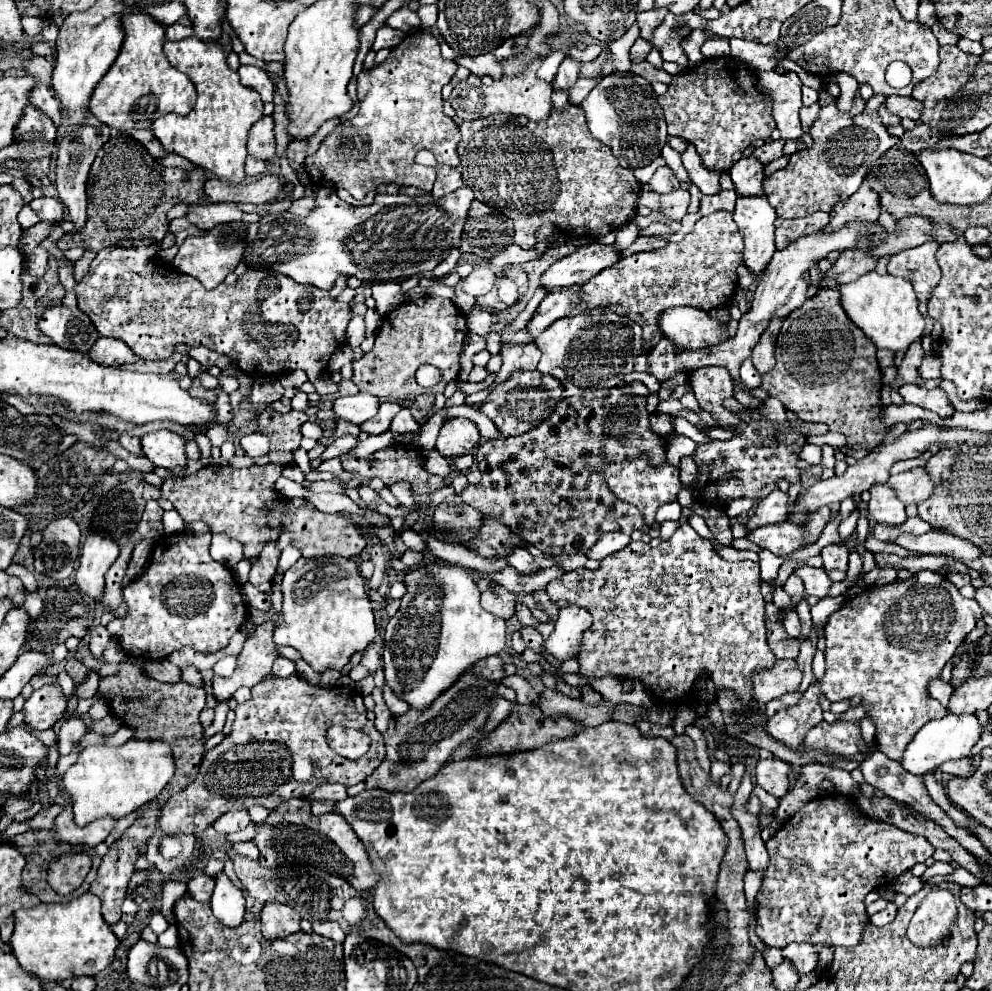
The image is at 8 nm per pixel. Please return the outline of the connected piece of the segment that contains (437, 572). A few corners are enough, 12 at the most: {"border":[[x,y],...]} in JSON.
{"border":[[428,556],[384,636],[392,692],[426,710],[506,646],[474,578]]}

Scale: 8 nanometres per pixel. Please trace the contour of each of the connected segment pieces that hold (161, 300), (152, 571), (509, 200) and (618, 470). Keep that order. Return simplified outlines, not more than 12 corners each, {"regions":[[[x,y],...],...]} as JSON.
{"regions":[[[158,246],[106,248],[74,286],[144,360],[206,346],[318,394],[352,318],[332,290],[248,270],[206,290]],[[210,534],[156,540],[108,622],[132,658],[218,652],[246,620]],[[568,104],[462,122],[476,200],[536,246],[636,216],[632,170]],[[646,456],[604,464],[616,498],[634,504],[646,526],[674,502],[679,469]]]}

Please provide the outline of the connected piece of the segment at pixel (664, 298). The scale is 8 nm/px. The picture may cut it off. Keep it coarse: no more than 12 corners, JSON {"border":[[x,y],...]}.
{"border":[[730,212],[584,282],[570,316],[612,308],[646,342],[670,306],[732,302]]}

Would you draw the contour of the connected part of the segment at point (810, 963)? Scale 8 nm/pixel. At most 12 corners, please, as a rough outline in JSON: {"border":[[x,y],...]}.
{"border":[[790,944],[782,956],[800,974],[818,964],[818,950],[810,944]]}

